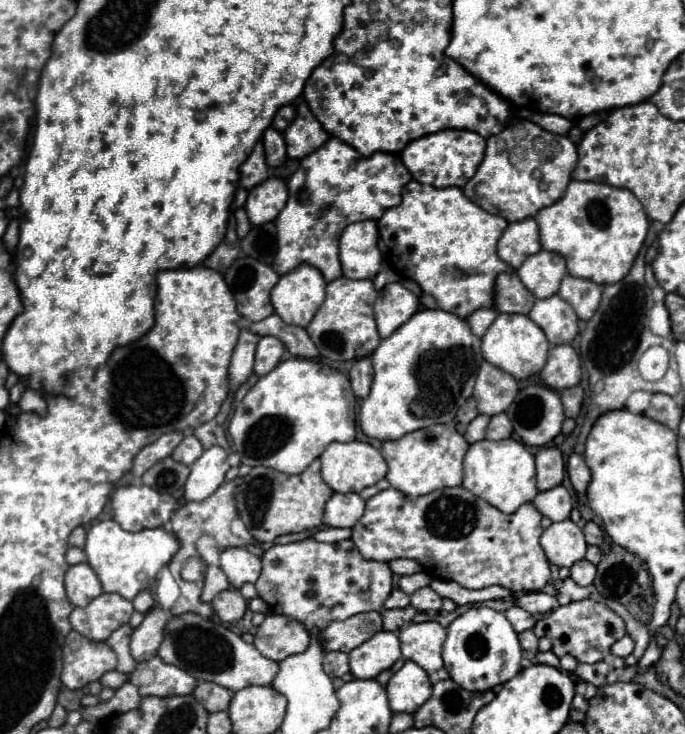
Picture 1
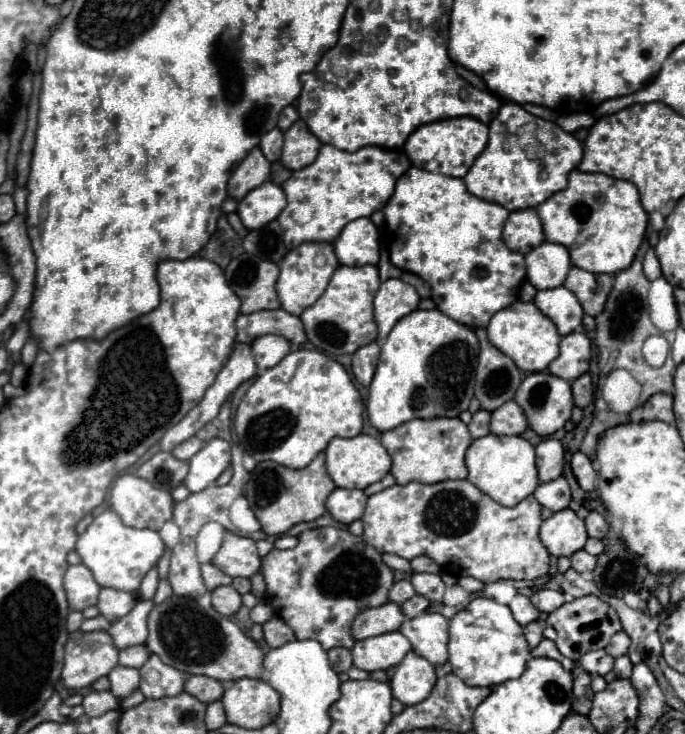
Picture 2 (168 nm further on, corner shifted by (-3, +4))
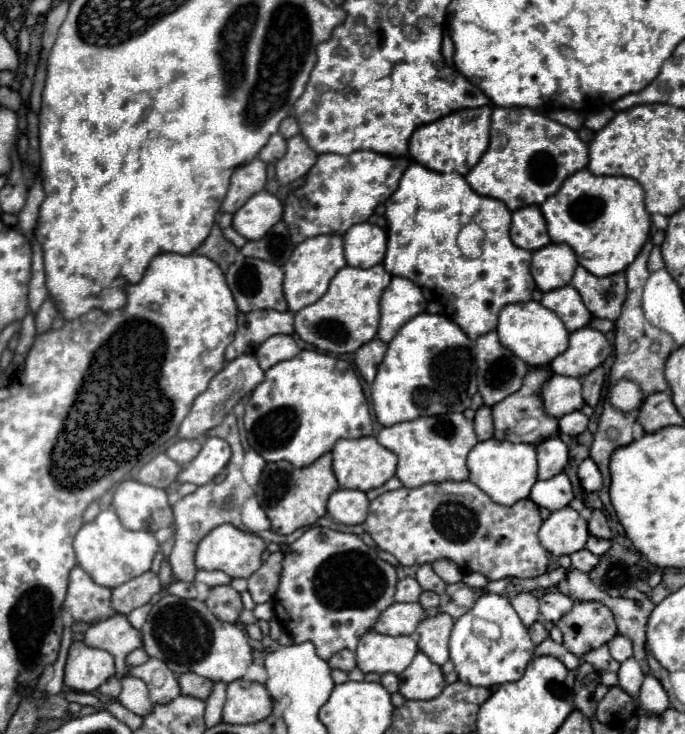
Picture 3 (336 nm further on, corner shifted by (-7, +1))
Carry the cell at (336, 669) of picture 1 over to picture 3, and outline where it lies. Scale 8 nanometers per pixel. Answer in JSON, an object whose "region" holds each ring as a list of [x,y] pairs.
{"region":[[[340,650],[328,660],[328,664],[330,664],[330,668],[350,672],[352,668],[356,668],[356,654],[352,650]]]}

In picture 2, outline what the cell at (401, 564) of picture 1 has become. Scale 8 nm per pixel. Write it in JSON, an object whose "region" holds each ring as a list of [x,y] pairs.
{"region":[[[424,555],[412,559],[410,565],[412,565],[412,571],[416,571],[416,573],[440,573],[442,571],[442,567],[436,565],[436,561],[432,561],[430,557],[424,557]]]}

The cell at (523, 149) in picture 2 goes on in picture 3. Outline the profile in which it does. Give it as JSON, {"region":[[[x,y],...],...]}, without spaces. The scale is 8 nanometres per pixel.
{"region":[[[500,108],[492,112],[490,146],[480,162],[466,174],[468,184],[480,196],[502,200],[510,210],[524,206],[540,206],[548,196],[556,194],[562,182],[586,168],[588,146],[578,134],[530,108]]]}

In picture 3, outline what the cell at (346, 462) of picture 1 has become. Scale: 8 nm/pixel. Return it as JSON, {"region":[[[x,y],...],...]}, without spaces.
{"region":[[[364,436],[356,440],[338,440],[332,454],[334,454],[332,466],[334,466],[334,474],[340,488],[368,492],[370,488],[382,486],[396,472],[396,454],[386,450],[374,436]]]}

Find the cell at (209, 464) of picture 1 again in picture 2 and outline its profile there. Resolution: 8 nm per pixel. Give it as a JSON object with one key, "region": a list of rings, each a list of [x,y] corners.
{"region":[[[210,439],[206,445],[190,459],[190,471],[184,485],[196,493],[212,485],[218,475],[230,465],[230,445],[224,439]]]}

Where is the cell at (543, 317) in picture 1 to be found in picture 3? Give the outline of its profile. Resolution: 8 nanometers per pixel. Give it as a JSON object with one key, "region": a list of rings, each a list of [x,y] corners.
{"region":[[[570,284],[562,286],[558,290],[546,292],[542,296],[542,306],[556,312],[558,318],[564,322],[568,332],[574,332],[574,330],[580,330],[580,328],[588,326],[588,322],[592,318],[592,314],[584,306],[580,294]]]}

